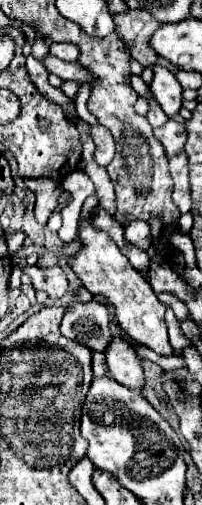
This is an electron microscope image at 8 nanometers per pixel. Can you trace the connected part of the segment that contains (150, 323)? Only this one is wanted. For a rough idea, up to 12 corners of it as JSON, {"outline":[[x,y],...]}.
{"outline":[[96,196],[66,260],[84,288],[116,308],[122,330],[170,356],[156,292],[94,226]]}

